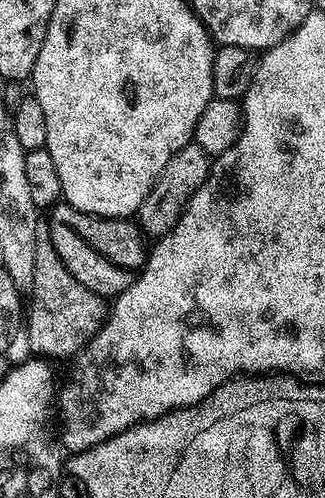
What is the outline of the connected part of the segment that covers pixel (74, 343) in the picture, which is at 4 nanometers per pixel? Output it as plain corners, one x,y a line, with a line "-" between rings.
44,222
36,225
36,245
34,246
34,286
30,303
26,308
26,332
28,344
33,353
44,358
52,356
75,357
83,353
88,343
96,337
96,332
106,319
106,300
95,287
86,285
72,273
58,258
58,250
52,245
49,225

